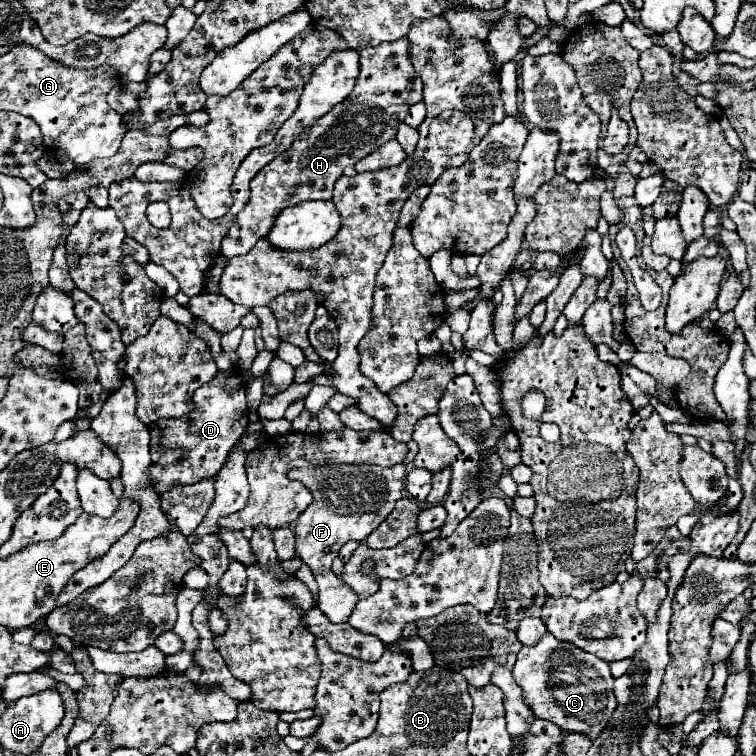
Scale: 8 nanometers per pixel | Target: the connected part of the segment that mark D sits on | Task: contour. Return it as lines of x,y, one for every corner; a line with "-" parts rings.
217,372
217,376
209,384
197,388
193,400
197,400
197,406
187,416
157,422
163,430
163,446
179,446
185,450
185,460
181,464
167,468
153,464
151,482
157,492
165,492
175,484
193,484
213,478
225,464
229,450
245,432
245,416
249,416
249,410
245,408
245,382
239,372

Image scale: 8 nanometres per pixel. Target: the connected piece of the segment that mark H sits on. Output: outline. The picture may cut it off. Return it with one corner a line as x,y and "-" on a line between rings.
407,36
395,42
383,42
375,48
365,48
361,52
361,70
351,96
321,116
307,132
301,132
289,150
281,152
251,180
251,198
223,238
221,254
225,258
247,254
259,238
269,234
273,220
287,206
303,200
329,200
333,184
343,170
355,166
381,144
393,140
407,110
421,100
423,84
409,60

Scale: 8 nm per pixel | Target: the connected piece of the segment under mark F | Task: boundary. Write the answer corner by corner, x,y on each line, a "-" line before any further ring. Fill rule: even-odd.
293,460
289,468
289,476
293,480
301,480
313,494
313,504
299,516
295,526
297,556
309,564
319,584
317,608
333,624
345,624
359,596
353,594
353,590
337,574
333,574
331,562
345,542
365,540
385,520
385,516
389,516
389,512
395,508
395,502
403,496
407,468
405,464
395,464
389,468
369,464
315,466
305,460

